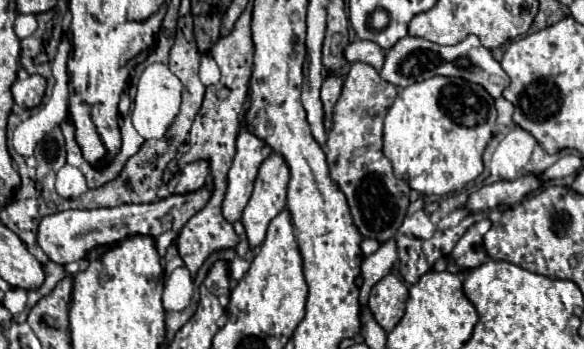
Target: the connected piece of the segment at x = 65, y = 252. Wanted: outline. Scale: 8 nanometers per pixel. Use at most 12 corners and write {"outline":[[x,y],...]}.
{"outline":[[210,187],[156,203],[60,211],[38,245],[68,265],[132,235],[156,239],[206,205]]}

